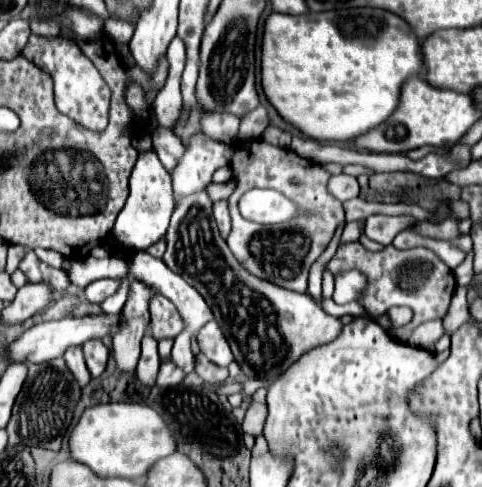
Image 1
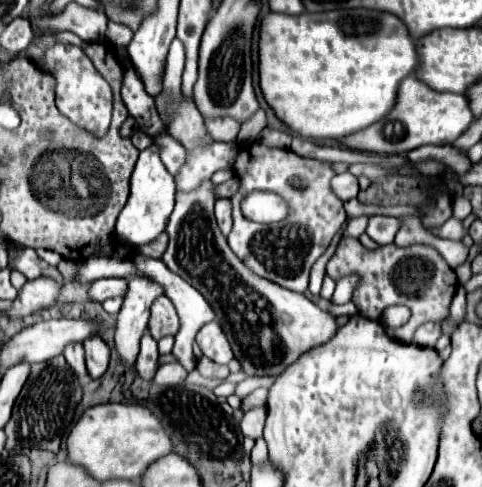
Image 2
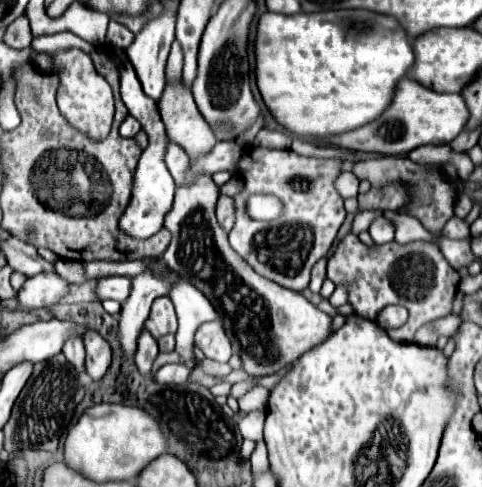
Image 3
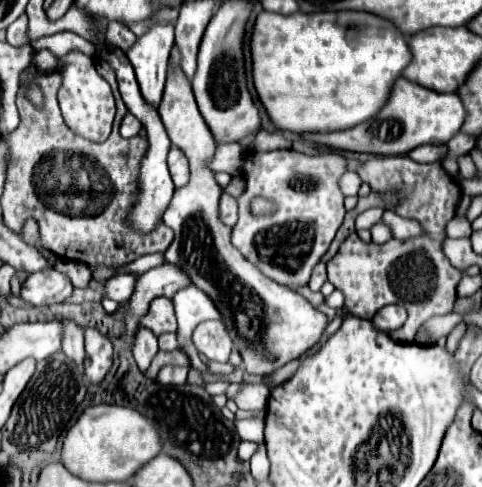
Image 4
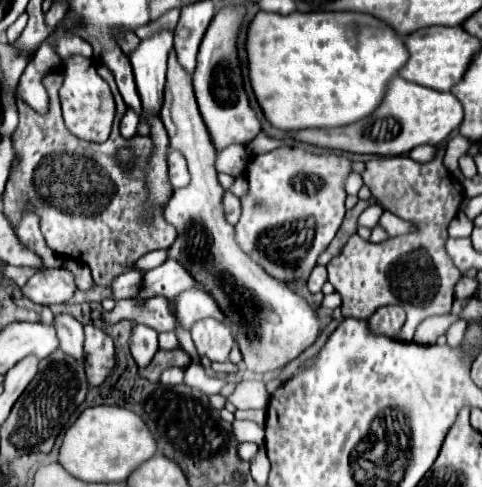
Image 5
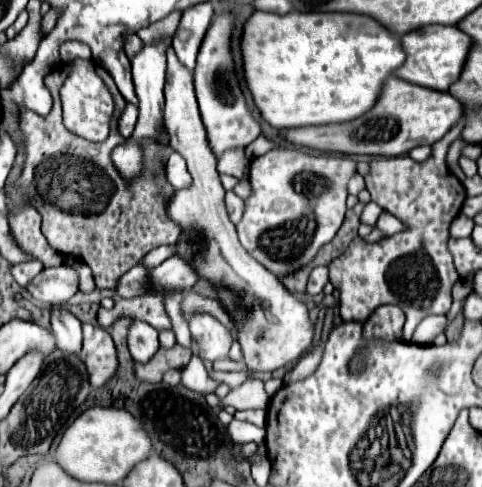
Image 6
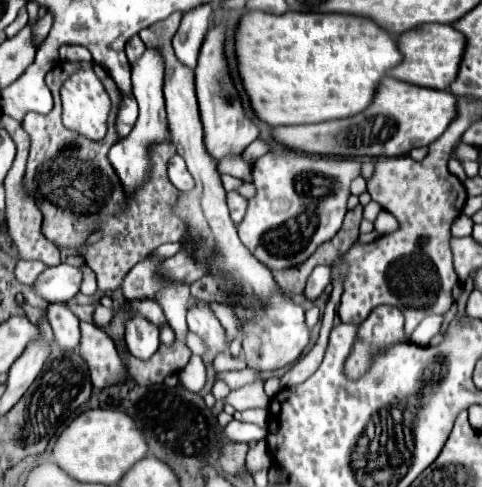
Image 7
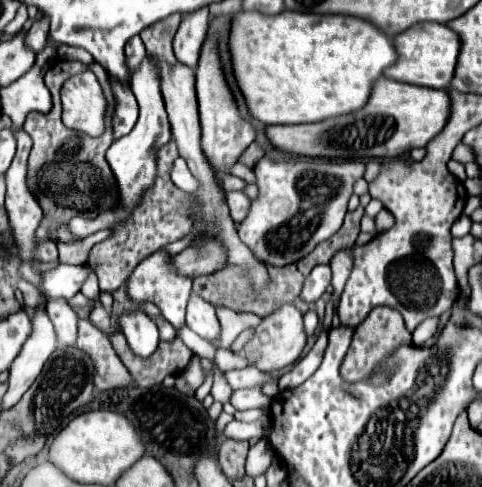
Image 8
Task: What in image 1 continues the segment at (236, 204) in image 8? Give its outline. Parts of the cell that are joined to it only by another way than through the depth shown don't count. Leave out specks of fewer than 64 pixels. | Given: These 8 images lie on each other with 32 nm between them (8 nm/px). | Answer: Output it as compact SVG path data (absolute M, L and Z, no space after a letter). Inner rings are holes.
M218 200L214 204L214 218L218 222L222 238L226 238L228 232L230 232L230 212L228 212L228 202L226 200Z

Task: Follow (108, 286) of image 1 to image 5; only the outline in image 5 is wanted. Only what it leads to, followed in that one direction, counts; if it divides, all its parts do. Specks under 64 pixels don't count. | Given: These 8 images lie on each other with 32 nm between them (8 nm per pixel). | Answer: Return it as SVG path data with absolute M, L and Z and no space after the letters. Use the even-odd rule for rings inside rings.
M130 268L128 272L120 274L110 286L112 298L116 298L116 300L134 298L136 292L140 292L140 276L144 276L144 272L140 272L138 268Z

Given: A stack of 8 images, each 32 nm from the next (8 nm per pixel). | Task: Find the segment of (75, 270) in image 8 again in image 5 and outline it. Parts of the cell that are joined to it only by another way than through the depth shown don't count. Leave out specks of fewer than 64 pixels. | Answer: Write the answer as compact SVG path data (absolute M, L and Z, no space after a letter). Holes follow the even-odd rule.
M42 268L22 288L22 294L36 304L64 304L76 292L74 276L66 268Z

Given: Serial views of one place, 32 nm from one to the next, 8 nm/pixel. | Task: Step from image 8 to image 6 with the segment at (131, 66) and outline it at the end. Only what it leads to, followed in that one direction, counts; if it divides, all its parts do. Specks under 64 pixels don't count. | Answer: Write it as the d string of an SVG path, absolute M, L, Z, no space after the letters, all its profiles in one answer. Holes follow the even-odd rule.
M136 34L128 36L126 42L124 42L124 50L126 50L126 54L128 54L130 60L132 60L132 56L136 56L136 52L140 52L142 46L144 46L144 44L142 44L142 40L140 40Z

